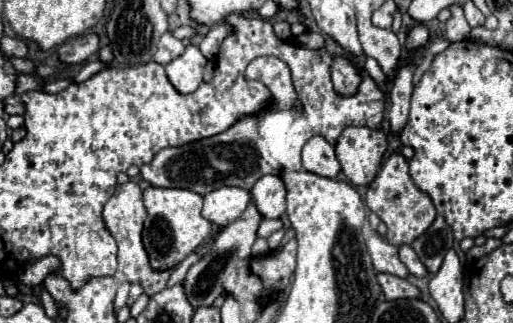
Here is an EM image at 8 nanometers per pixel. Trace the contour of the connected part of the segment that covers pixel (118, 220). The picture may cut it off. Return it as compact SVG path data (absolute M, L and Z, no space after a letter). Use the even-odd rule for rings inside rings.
M133 181L125 183L125 185L117 185L115 187L115 193L113 197L105 203L105 209L103 209L103 221L109 229L109 233L115 237L117 241L117 247L119 247L119 253L117 253L117 273L113 275L113 279L117 283L123 283L123 281L129 281L129 283L135 283L139 281L143 291L151 297L159 291L163 291L167 287L167 279L169 275L173 273L171 271L163 271L163 273L155 273L151 267L149 267L149 259L147 259L147 253L143 249L143 243L141 243L141 227L143 227L143 221L147 217L147 211L143 207L143 199L141 199L141 187Z

